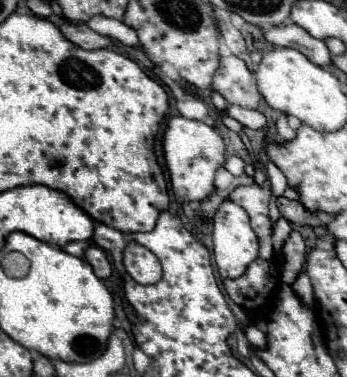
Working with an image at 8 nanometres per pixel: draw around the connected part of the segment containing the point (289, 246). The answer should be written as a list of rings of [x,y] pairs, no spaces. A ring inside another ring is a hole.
[[[292,231],[288,241],[282,247],[282,253],[286,257],[286,263],[282,267],[282,281],[286,285],[292,285],[296,281],[296,277],[302,273],[302,265],[306,261],[306,245],[304,239],[298,231]]]

